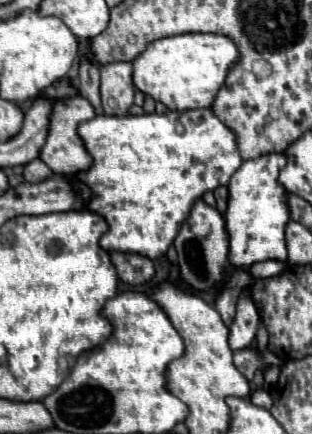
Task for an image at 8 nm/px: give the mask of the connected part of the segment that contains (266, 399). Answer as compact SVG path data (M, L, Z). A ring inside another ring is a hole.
M258 389L251 393L250 400L261 407L270 409L273 404L273 399L269 392L264 389Z

